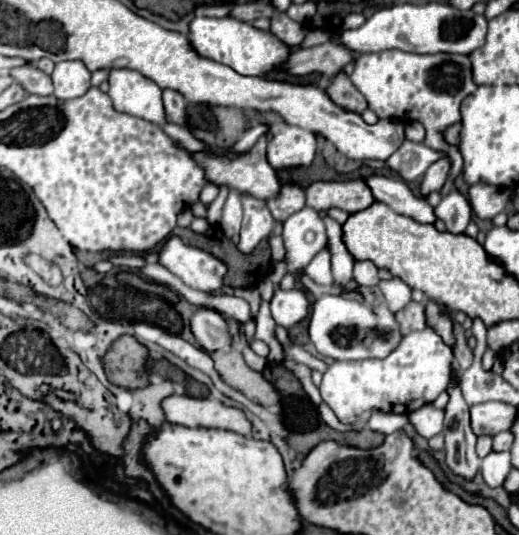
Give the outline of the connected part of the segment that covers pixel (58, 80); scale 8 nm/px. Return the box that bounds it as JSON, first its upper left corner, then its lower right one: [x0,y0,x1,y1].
[52,61,90,99]

